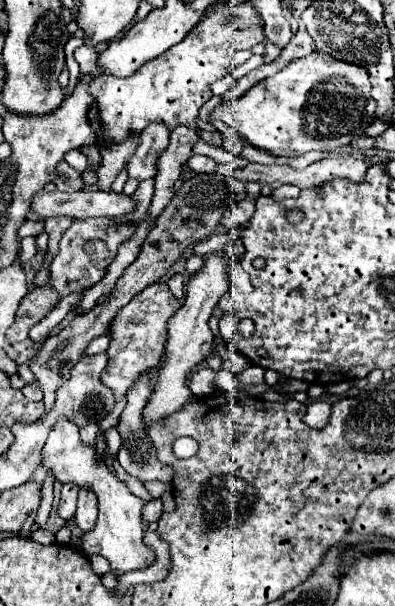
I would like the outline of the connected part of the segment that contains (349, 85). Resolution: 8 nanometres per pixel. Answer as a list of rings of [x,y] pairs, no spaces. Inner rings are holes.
[[[313,51],[307,57],[291,61],[277,75],[259,81],[241,99],[229,105],[219,105],[211,117],[233,127],[241,137],[259,149],[267,149],[273,155],[297,157],[311,149],[337,149],[345,145],[345,135],[361,135],[361,127],[369,127],[375,119],[375,99],[371,97],[369,73],[361,65],[353,65],[335,59],[323,51]]]

